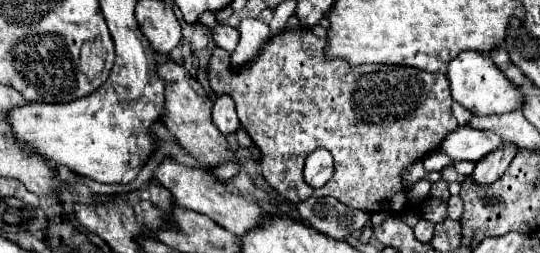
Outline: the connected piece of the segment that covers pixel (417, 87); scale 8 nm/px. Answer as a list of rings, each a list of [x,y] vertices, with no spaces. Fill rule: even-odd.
[[[297,27],[297,29],[283,29],[279,35],[275,37],[269,37],[259,53],[251,59],[251,63],[243,69],[233,69],[233,63],[231,63],[231,51],[225,51],[221,47],[215,47],[213,53],[211,53],[211,59],[209,59],[209,83],[211,83],[211,89],[213,93],[219,97],[219,95],[229,95],[233,97],[235,105],[237,105],[237,113],[239,113],[239,121],[241,121],[241,127],[249,133],[249,137],[253,139],[253,143],[257,145],[257,149],[261,151],[263,159],[261,159],[261,167],[263,167],[263,177],[265,181],[287,201],[305,201],[309,197],[335,197],[337,201],[341,201],[343,205],[347,207],[353,207],[353,209],[361,209],[361,211],[367,211],[367,213],[391,213],[391,215],[401,215],[409,209],[415,209],[417,207],[417,213],[421,219],[427,219],[431,223],[443,223],[447,219],[447,203],[441,201],[441,199],[435,199],[435,197],[425,197],[419,205],[411,203],[409,197],[407,197],[407,187],[403,183],[403,173],[409,165],[421,161],[425,155],[429,155],[431,151],[435,151],[441,141],[445,139],[445,135],[453,133],[459,125],[457,125],[457,119],[453,117],[451,113],[451,89],[449,89],[449,79],[445,77],[445,73],[441,71],[435,71],[435,73],[429,73],[429,71],[417,71],[413,67],[401,67],[401,65],[349,65],[347,59],[325,59],[325,43],[327,39],[321,39],[317,35],[313,35],[313,31],[309,27]],[[315,149],[329,149],[333,159],[335,159],[335,175],[319,189],[313,189],[311,185],[303,183],[303,163],[305,163],[305,157],[309,153],[313,153]]]

